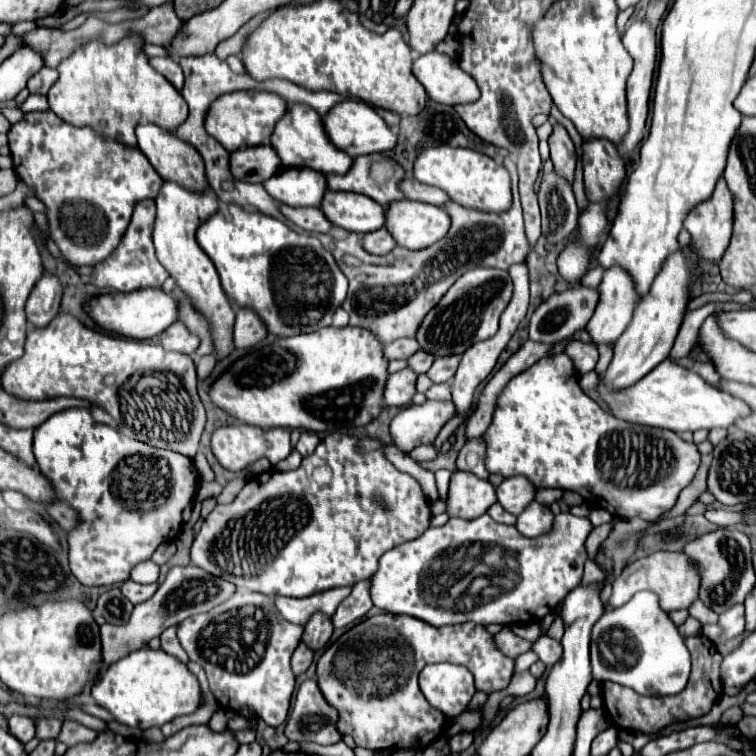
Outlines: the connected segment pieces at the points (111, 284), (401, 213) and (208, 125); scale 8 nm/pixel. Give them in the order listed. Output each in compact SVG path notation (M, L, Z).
M143 200L135 206L131 224L119 244L119 248L109 256L107 260L99 262L93 272L93 284L95 286L105 286L105 288L115 288L119 292L133 292L137 288L157 288L161 286L169 274L165 268L159 264L153 248L153 222L155 222L155 202L153 200Z
M401 200L385 208L385 228L393 240L409 250L421 250L445 236L449 216L441 206Z
M229 92L221 94L213 106L209 106L209 114L205 114L205 130L213 136L227 152L239 150L243 146L259 146L269 144L271 132L277 120L283 116L287 102L271 92Z

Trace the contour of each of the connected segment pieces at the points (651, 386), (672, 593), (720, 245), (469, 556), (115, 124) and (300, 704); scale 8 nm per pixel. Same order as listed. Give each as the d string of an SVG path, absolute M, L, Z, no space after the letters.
M663 360L655 370L651 370L647 376L635 382L629 390L617 390L617 394L613 394L613 390L605 390L599 378L597 392L615 418L621 418L631 424L667 428L673 432L695 432L701 428L731 428L735 418L749 416L749 406L745 402L721 392L717 386L705 382L699 374L671 360Z
M653 552L645 558L639 558L623 568L623 572L613 582L613 592L609 598L609 610L619 608L633 598L633 594L641 590L651 590L659 596L661 608L665 612L673 610L687 610L693 604L693 598L699 598L699 582L701 572L697 562L693 562L685 552Z
M719 178L711 198L699 202L687 214L683 226L689 230L701 260L721 260L733 228L733 196L723 178Z
M571 512L567 514L559 514L555 516L555 524L553 524L553 530L545 536L537 536L537 538L527 538L523 536L515 526L507 526L507 524L499 524L499 522L493 522L489 518L489 514L483 514L475 520L461 520L461 518L449 518L447 524L439 526L439 528L429 528L423 536L411 540L411 542L405 542L393 550L389 550L385 556L381 556L379 560L379 570L371 576L371 588L369 588L369 594L371 594L371 600L373 604L379 608L379 610L385 610L389 614L407 614L407 616L413 616L413 618L419 618L419 620L425 620L427 624L431 626L447 626L447 624L461 624L461 622L477 622L477 624L505 624L505 626L511 626L511 624L531 624L531 622L539 622L543 620L545 614L549 612L555 612L559 608L559 604L565 600L565 596L579 586L581 582L581 576L583 576L583 564L587 560L587 552L585 552L585 540L591 532L591 522L589 518L583 518L583 516L573 516Z
M139 36L123 38L113 46L89 40L57 66L59 80L47 94L49 108L71 126L89 126L97 134L113 138L125 146L137 146L135 126L141 122L153 122L165 132L175 132L187 118L185 100L173 84L149 66L141 48L143 40Z
M305 680L295 696L295 710L285 722L285 736L295 742L337 744L343 734L337 730L335 722L337 710L325 702L317 680Z

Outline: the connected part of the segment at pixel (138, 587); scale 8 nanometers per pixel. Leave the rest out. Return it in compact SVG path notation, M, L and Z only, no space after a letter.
M127 580L121 584L121 592L133 602L133 604L139 604L139 602L145 602L147 598L151 598L157 590L157 584L137 584L133 580Z

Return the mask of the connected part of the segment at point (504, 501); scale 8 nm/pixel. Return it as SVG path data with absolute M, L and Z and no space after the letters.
M513 476L505 478L497 486L497 500L509 514L521 514L529 502L535 500L535 486L525 476Z

